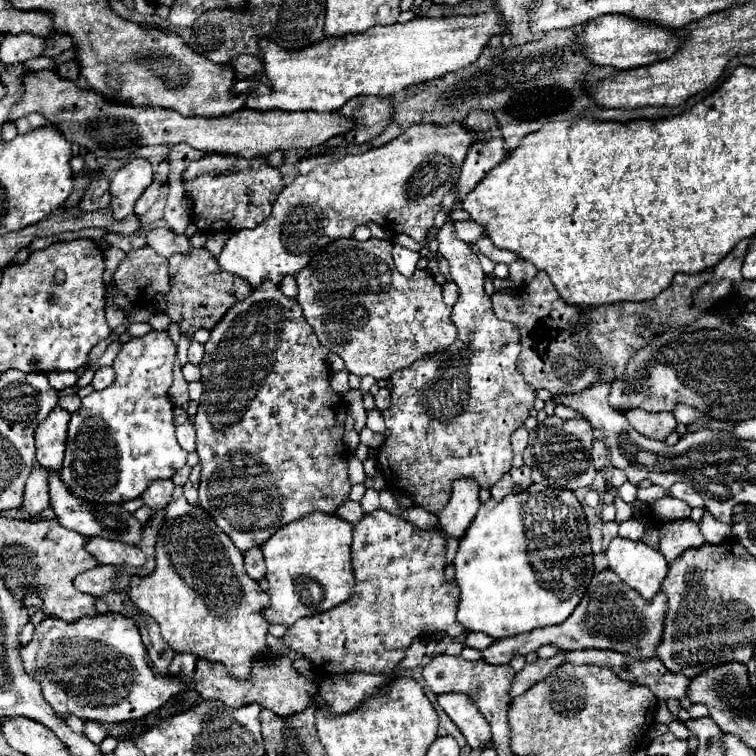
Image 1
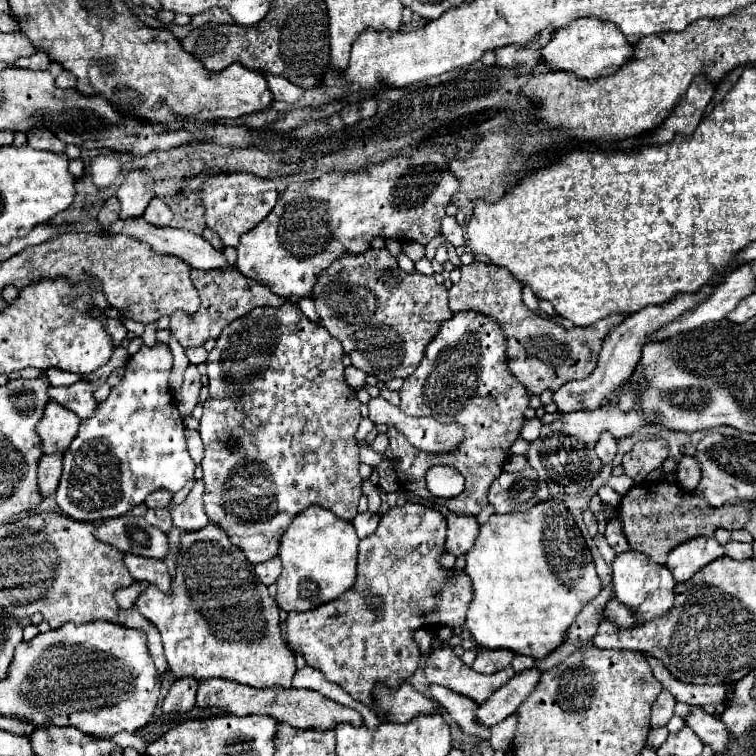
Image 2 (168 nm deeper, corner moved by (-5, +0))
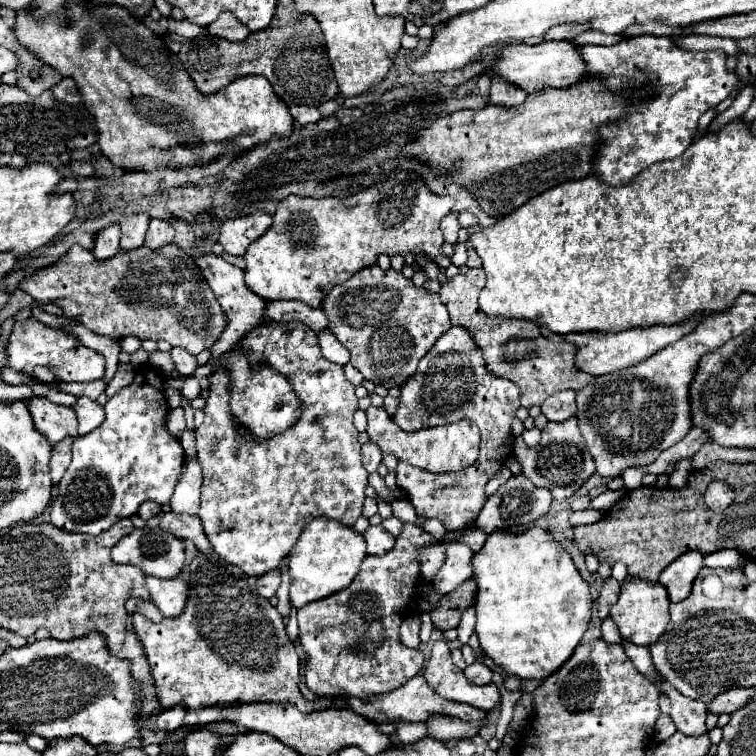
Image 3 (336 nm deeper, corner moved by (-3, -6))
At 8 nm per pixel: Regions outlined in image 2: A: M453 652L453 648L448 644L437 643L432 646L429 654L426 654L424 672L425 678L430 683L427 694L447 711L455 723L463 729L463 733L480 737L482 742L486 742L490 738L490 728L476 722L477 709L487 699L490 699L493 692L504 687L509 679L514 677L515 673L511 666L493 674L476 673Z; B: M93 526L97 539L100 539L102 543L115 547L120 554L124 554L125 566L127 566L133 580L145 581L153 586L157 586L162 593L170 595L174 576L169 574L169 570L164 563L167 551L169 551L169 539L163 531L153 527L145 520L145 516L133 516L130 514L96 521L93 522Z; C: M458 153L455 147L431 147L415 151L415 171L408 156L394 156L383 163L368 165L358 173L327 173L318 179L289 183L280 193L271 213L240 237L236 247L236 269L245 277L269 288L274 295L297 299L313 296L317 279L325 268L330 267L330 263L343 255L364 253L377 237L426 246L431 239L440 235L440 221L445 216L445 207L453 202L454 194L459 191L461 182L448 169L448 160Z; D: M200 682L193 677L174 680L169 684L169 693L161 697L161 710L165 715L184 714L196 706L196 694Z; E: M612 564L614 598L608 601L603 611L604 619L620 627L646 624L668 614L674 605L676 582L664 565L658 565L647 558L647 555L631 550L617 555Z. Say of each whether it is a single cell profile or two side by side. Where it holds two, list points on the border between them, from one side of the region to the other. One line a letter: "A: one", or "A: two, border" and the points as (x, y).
A: two, border (430, 684), (441, 685), (458, 694), (464, 694), (479, 705)
B: two, border (124, 554), (132, 553), (163, 560)
C: one
D: one
E: two, border (614, 597), (630, 611), (639, 623)

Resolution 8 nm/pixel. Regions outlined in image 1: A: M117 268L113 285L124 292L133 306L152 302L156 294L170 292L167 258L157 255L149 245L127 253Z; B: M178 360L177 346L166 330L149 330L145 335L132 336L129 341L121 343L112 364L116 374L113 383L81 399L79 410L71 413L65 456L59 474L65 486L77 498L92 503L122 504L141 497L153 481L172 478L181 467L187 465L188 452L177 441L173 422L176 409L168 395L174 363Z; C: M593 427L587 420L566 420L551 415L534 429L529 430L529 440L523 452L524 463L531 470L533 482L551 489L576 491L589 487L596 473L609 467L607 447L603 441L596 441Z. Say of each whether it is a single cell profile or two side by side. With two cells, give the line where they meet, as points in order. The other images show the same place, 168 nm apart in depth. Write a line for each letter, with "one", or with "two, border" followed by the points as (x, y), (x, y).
A: one
B: one
C: two, border (594, 439), (590, 456), (593, 466), (597, 471)

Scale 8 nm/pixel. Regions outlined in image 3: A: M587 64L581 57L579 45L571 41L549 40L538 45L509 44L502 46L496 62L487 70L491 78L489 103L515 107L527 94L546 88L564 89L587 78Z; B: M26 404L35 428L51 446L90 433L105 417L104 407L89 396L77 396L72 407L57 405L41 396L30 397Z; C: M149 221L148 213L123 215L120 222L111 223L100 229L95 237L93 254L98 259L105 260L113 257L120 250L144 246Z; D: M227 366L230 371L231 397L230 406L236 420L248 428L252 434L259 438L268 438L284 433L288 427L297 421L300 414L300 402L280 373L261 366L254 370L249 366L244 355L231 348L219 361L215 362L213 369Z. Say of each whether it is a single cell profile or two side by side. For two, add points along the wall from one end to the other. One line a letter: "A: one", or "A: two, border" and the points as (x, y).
A: two, border (491, 75), (493, 73), (498, 74), (527, 93)
B: two, border (72, 407), (77, 421), (78, 434)
C: two, border (119, 222), (120, 236), (120, 249)
D: one

